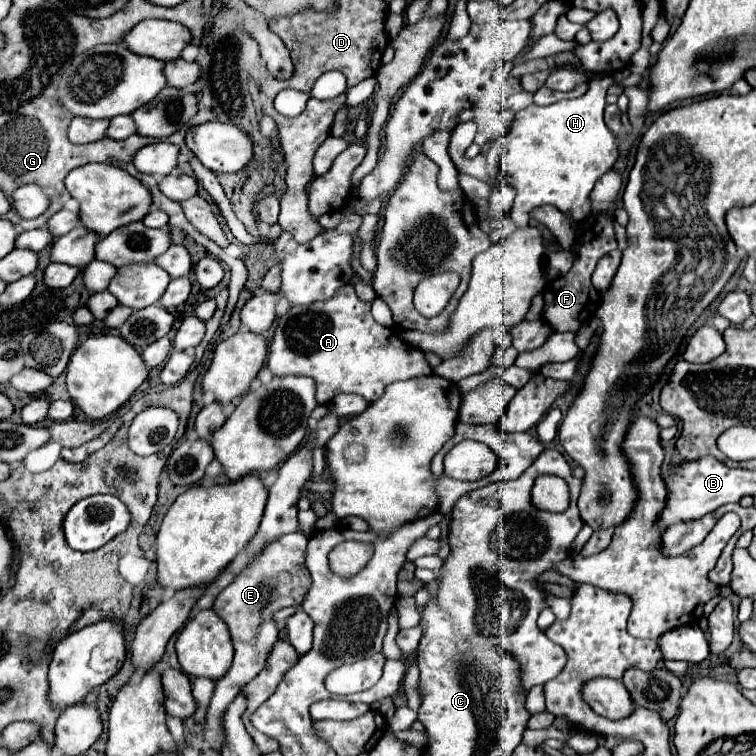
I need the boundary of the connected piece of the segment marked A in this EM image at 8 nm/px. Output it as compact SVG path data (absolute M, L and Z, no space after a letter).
M352 285L340 287L340 291L336 291L336 295L328 301L290 307L288 313L278 319L266 367L276 377L284 375L312 377L316 381L316 399L320 405L330 403L338 393L358 393L368 403L374 403L382 395L388 383L420 375L432 375L432 367L428 365L424 353L412 345L406 345L392 329L378 325L370 313L370 303L360 301Z

